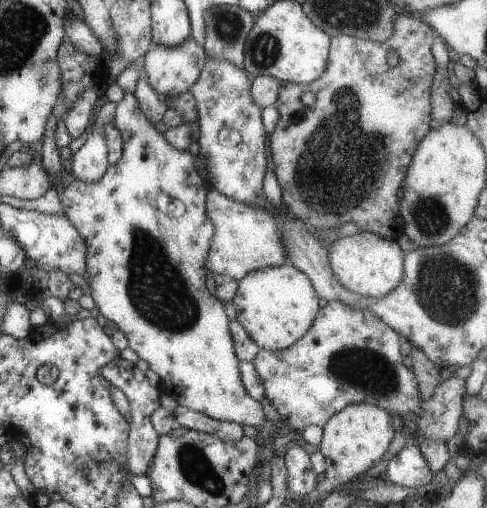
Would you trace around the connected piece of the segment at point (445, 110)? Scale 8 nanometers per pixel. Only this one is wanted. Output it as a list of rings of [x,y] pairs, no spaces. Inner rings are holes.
[[[447,66],[436,67],[429,93],[430,121],[428,131],[435,129],[435,127],[441,127],[453,115],[456,105],[448,94],[449,76],[450,72],[447,71]]]

